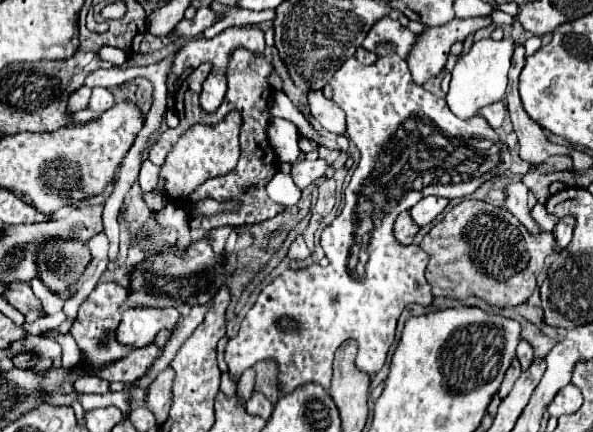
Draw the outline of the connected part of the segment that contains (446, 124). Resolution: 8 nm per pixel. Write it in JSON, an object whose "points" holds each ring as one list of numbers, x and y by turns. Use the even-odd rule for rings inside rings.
{"points":[[394,56,378,58,370,66,362,66,354,58,346,60,328,82,334,90,334,102,346,112,348,138,360,150,360,162,346,186,344,208,330,226,322,232,322,248,330,260,326,267,311,265,302,269,288,269,274,278,258,296,256,304,246,314,240,332,226,346,226,362,230,380,238,384,244,368,264,358,274,358,279,367,279,393,288,394,306,384,318,382,330,388,332,360,336,348,344,340,358,340,356,366,368,374,376,374,384,362,388,348,394,342,396,322,408,304,432,304,430,284,424,278,428,254,420,246,404,246,394,236,394,222,400,212,410,210,424,196,464,198,476,188,496,176,504,176,512,166,510,148,500,140,494,128,480,114,462,120,438,98,414,84,406,60],[280,316,290,316,298,322,298,330,282,330,276,326]]}

